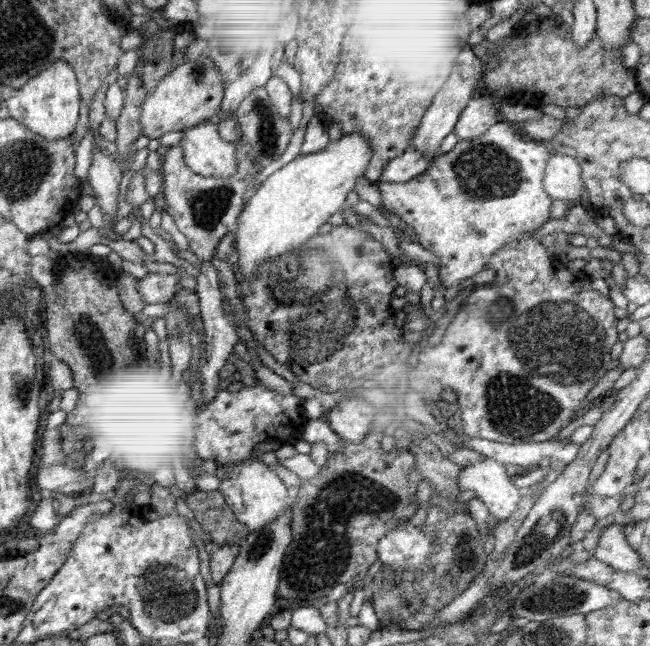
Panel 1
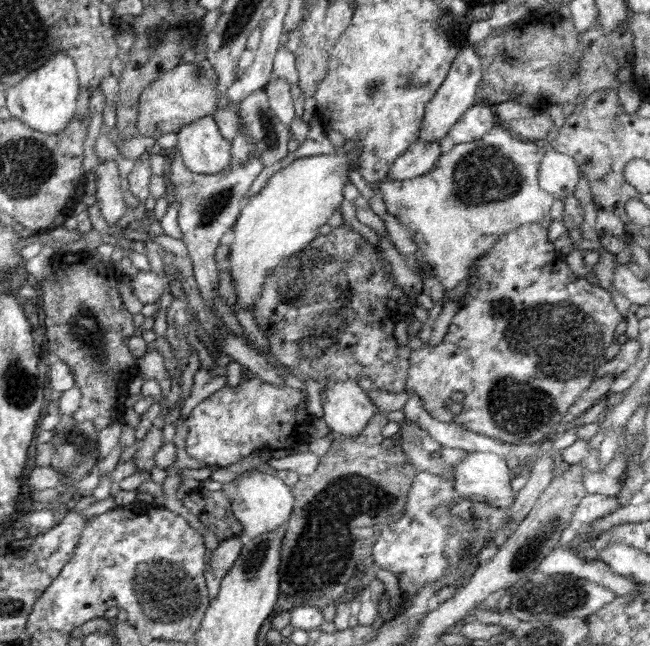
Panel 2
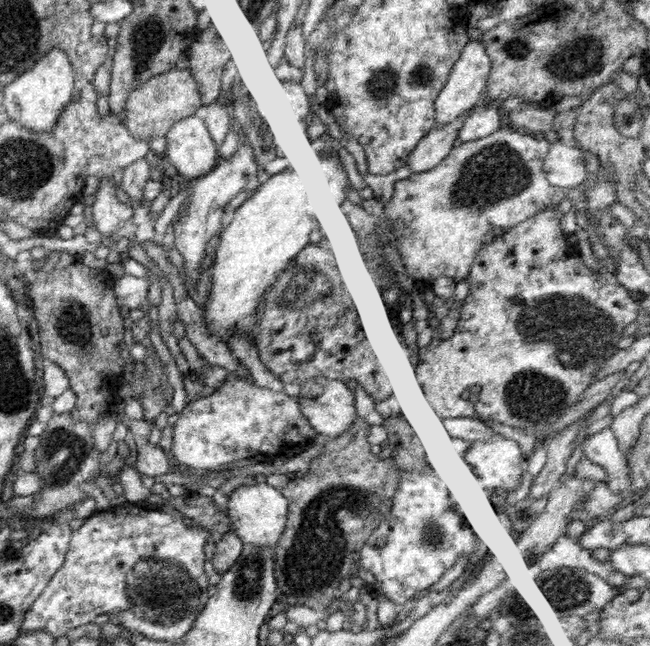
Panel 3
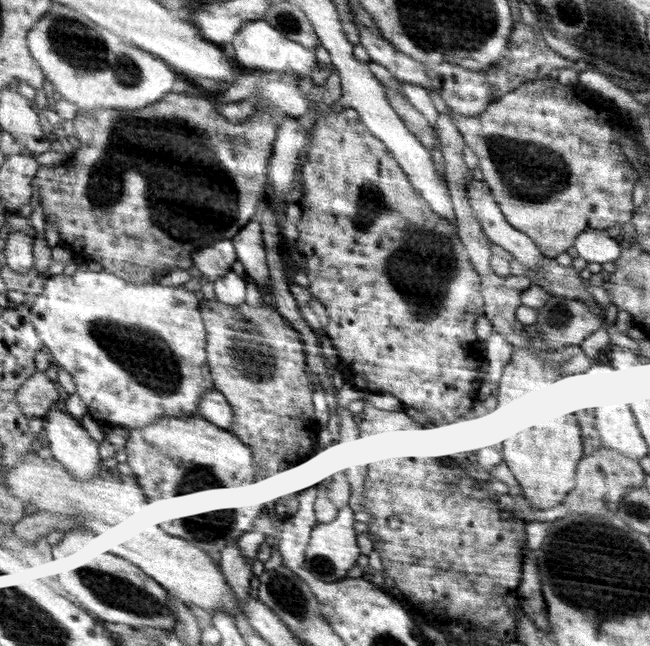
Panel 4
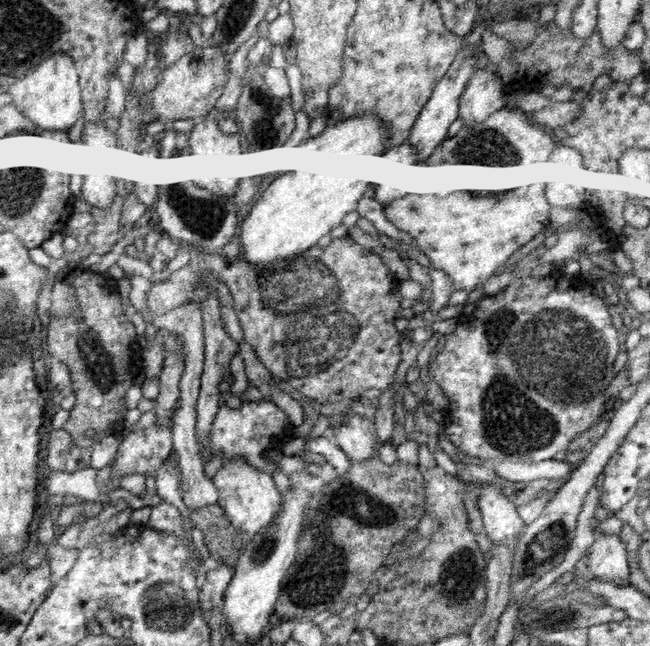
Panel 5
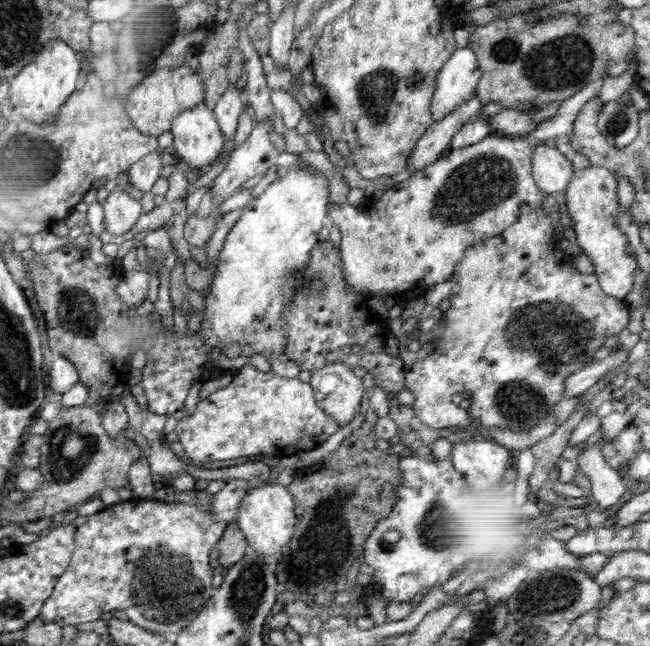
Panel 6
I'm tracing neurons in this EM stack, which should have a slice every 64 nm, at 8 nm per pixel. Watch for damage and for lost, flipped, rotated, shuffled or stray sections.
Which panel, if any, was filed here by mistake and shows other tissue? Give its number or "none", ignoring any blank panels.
4

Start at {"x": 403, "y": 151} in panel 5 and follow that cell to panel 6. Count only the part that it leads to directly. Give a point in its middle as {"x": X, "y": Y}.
{"x": 442, "y": 132}

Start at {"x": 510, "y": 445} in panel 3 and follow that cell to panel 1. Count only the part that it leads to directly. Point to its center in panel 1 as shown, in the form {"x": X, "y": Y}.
{"x": 488, "y": 480}

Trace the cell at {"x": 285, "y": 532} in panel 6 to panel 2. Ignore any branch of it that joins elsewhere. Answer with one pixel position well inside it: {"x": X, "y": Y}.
{"x": 262, "y": 502}

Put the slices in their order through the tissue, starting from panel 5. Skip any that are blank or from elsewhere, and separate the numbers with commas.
5, 1, 2, 3, 6

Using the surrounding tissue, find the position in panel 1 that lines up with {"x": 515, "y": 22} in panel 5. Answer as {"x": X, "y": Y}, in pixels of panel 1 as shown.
{"x": 514, "y": 37}

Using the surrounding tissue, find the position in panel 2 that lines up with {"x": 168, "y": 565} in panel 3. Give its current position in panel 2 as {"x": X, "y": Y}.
{"x": 172, "y": 563}

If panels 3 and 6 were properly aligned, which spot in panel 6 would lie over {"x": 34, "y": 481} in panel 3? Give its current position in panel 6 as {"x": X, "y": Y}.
{"x": 43, "y": 476}

